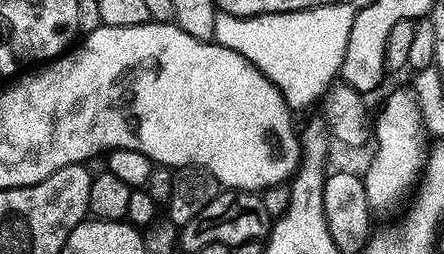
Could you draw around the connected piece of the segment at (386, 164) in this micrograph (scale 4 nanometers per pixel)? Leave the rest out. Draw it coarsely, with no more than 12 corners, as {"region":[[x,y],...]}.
{"region":[[412,90],[375,119],[377,156],[363,171],[374,208],[414,190],[427,162]]}

